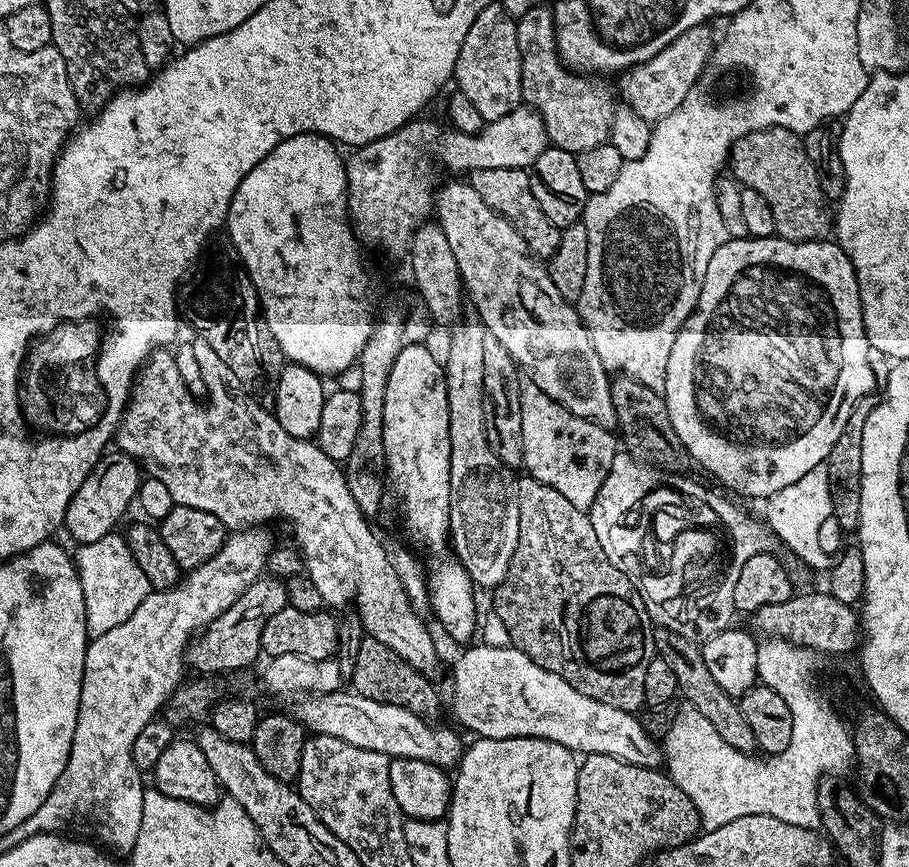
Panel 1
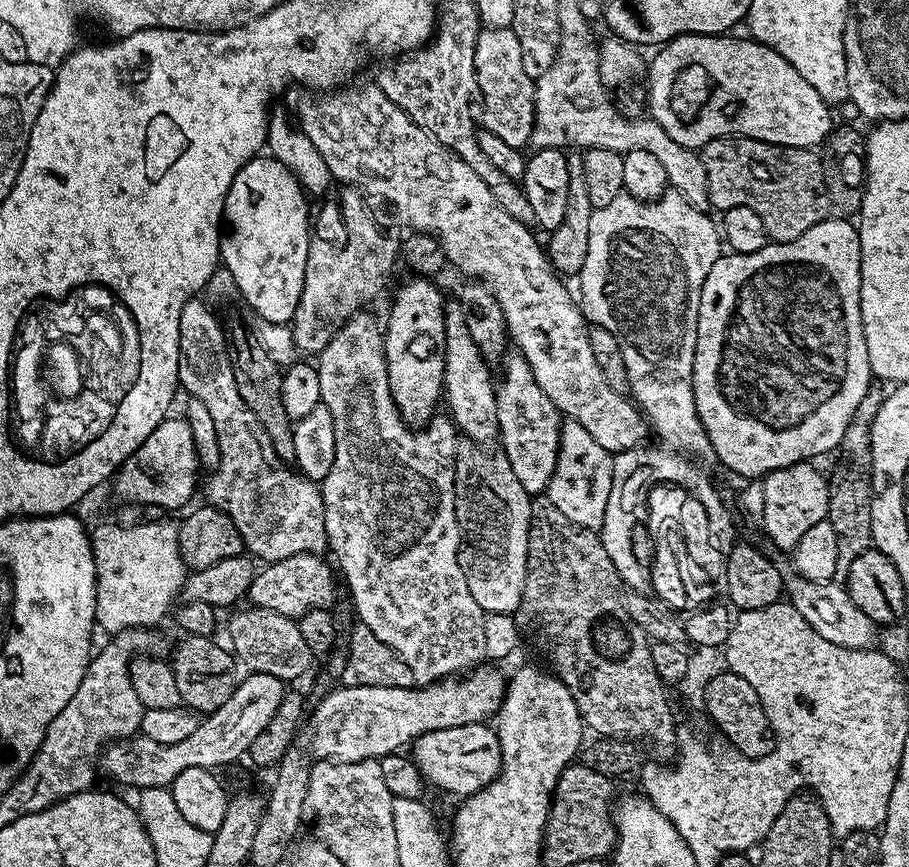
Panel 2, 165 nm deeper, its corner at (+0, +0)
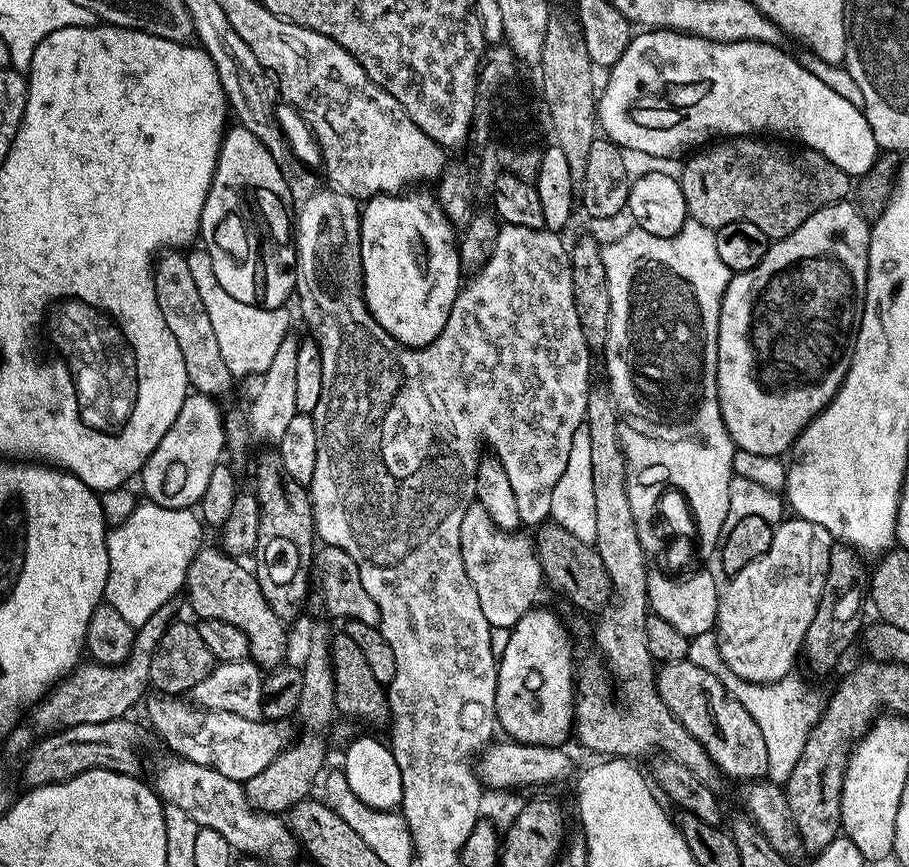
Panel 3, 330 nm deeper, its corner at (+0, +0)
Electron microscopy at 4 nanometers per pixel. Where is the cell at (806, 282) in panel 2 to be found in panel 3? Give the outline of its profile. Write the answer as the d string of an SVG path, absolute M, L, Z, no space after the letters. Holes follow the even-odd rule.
M855 203L828 204L794 234L769 243L758 266L733 275L718 318L718 406L737 449L783 457L802 430L832 401L852 361L862 297L868 289L870 224Z

